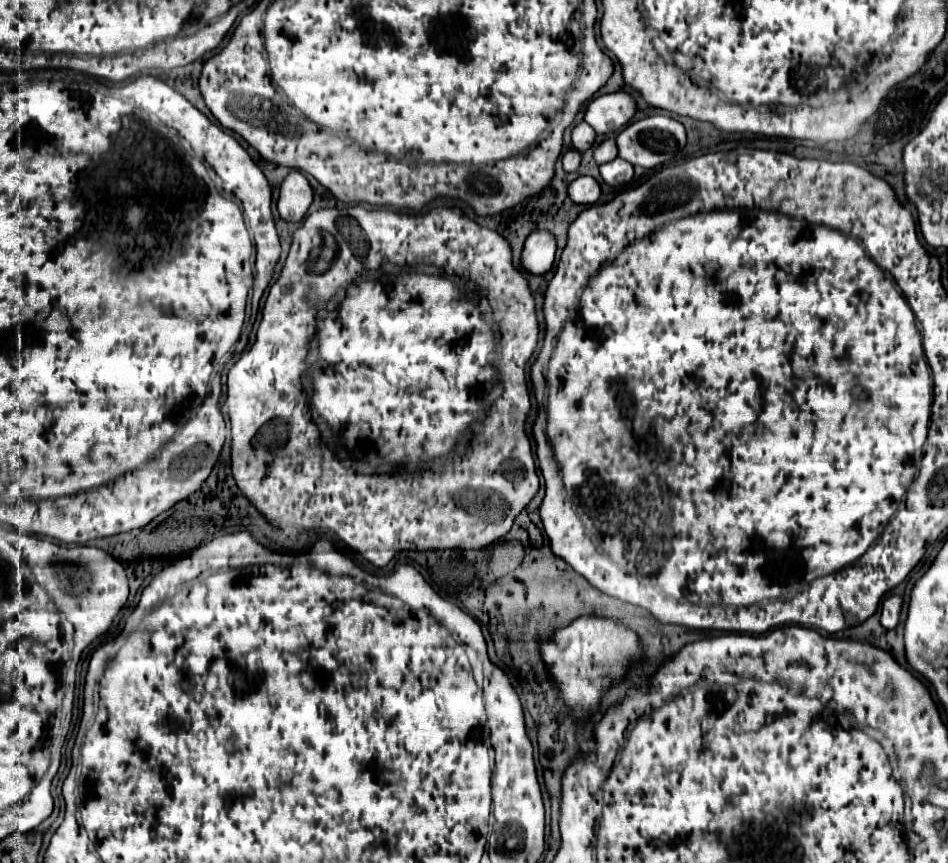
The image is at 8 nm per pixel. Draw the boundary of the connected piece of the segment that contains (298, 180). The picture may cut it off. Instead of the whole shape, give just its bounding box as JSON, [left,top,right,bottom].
[278,170,312,222]

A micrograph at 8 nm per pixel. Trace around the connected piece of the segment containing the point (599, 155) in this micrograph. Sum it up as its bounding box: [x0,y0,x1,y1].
[594,138,618,164]

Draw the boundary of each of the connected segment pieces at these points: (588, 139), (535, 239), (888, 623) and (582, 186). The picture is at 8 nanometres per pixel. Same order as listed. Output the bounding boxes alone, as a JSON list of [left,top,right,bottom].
[[572,122,596,152],[522,230,556,274],[880,594,902,630],[568,176,600,204]]

